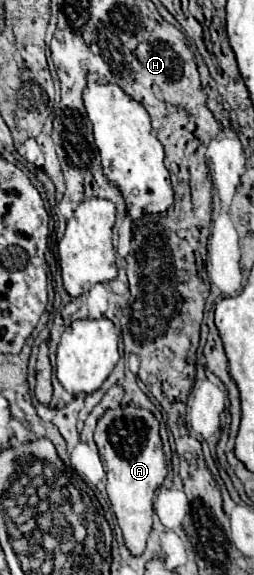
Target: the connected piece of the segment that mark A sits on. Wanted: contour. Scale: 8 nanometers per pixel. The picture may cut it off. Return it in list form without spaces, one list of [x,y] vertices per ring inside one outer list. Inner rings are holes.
[[[133,403],[107,409],[95,427],[95,443],[107,473],[107,495],[117,515],[125,545],[133,555],[141,555],[153,523],[153,495],[167,475],[163,443],[159,437],[159,421],[149,409]]]

